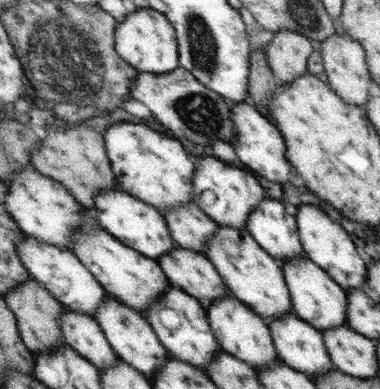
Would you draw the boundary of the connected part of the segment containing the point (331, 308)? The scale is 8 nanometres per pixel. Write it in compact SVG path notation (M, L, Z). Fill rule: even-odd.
M308 255L287 260L281 264L281 269L289 290L293 312L298 318L320 332L347 325L347 291L313 260L310 260Z

